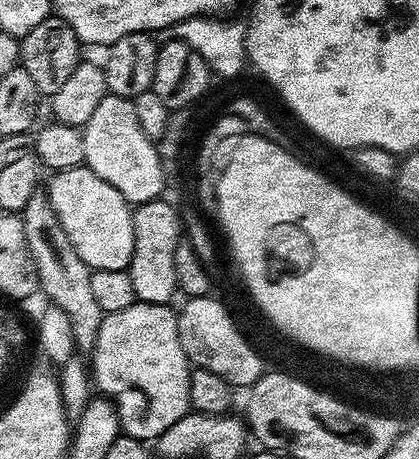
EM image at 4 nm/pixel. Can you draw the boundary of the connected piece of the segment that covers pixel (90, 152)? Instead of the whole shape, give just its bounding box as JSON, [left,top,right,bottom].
[82,97,165,206]

